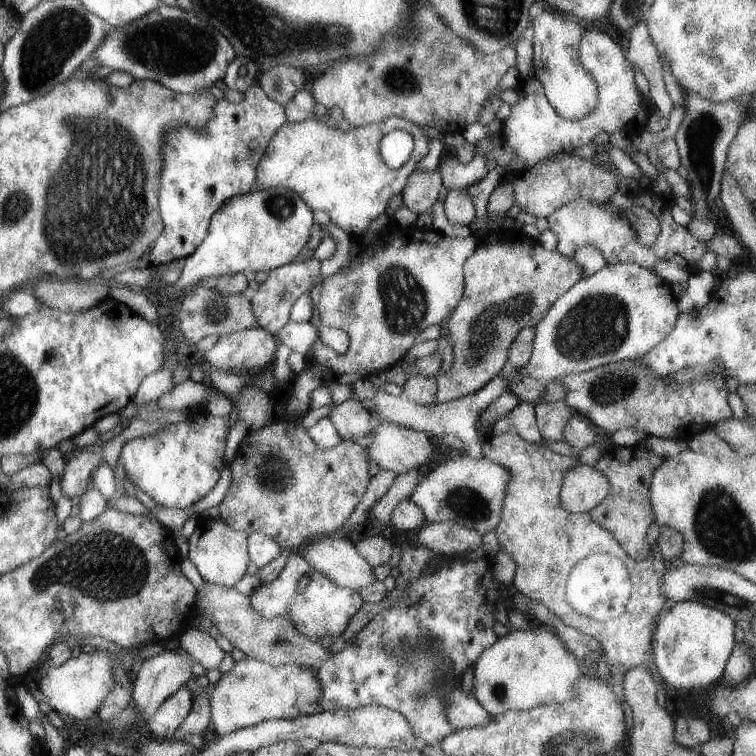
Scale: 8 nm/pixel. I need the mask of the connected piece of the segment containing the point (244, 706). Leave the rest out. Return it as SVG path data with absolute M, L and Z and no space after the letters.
M246 658L235 663L232 669L222 674L211 700L211 722L216 735L227 735L228 733L260 724L268 719L295 719L300 715L311 715L321 711L319 700L323 694L321 682L316 676L316 672L296 665L272 666L271 664Z

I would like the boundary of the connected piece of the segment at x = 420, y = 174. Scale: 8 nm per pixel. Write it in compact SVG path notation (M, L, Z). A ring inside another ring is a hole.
M416 170L407 178L401 191L403 204L418 215L432 210L442 192L443 178L438 171Z

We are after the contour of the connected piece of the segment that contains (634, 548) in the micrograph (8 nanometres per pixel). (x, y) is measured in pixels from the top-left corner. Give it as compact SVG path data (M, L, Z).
M638 444L624 450L608 448L594 466L608 477L611 489L608 496L589 512L590 516L612 534L630 558L637 561L644 560L650 552L647 532L653 523L653 510L649 501L649 484L662 461L664 459Z

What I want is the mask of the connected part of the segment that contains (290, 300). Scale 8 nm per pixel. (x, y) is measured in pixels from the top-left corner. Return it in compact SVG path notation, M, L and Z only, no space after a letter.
M316 257L303 261L294 259L271 270L268 278L260 283L259 290L249 293L257 326L276 336L277 332L289 321L293 304L305 293L307 284L304 280L314 281L320 273L320 264L321 262Z

